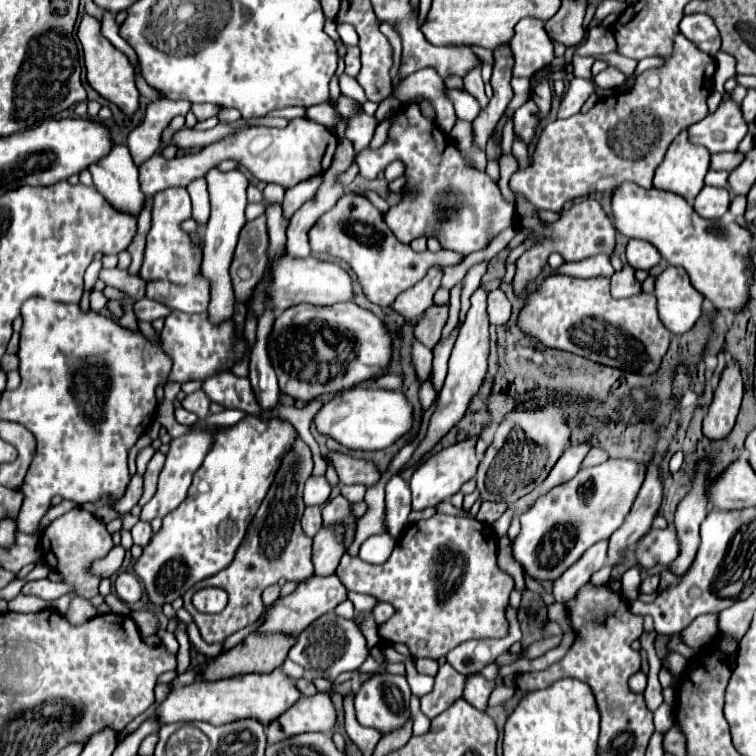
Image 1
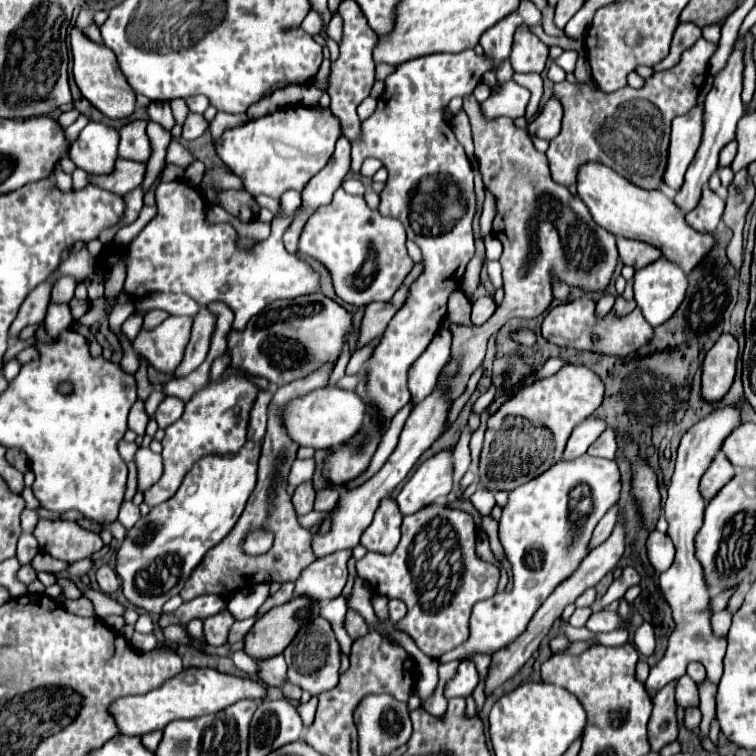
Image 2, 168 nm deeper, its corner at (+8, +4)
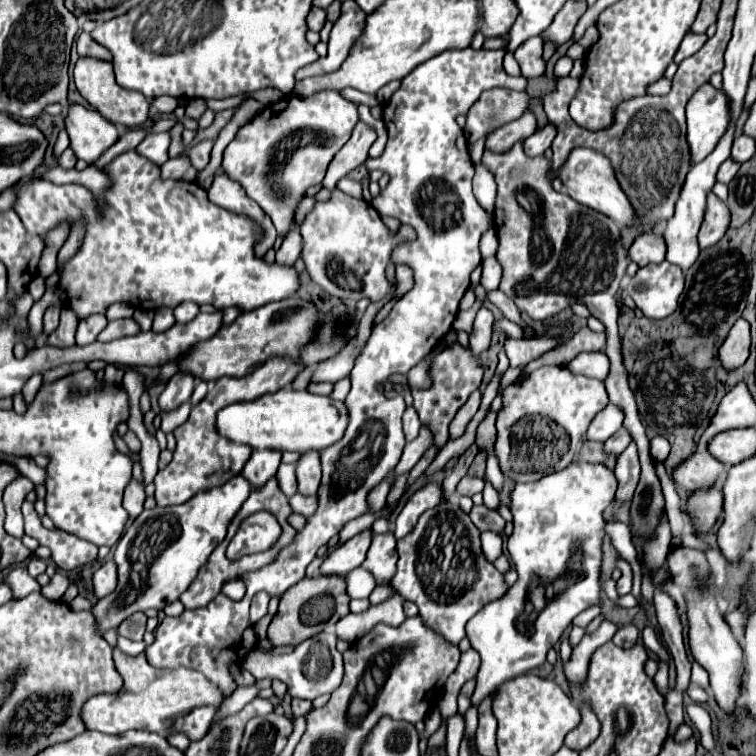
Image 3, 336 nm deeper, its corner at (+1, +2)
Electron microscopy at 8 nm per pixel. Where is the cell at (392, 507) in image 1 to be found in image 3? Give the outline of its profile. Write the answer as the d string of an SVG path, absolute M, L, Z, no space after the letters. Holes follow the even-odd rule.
M388 531L386 535L374 535L362 567L374 575L378 585L390 585L390 579L396 573L396 559L396 537Z

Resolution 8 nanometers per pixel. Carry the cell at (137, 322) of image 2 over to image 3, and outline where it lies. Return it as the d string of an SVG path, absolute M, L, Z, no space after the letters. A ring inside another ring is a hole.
M116 319L106 325L106 329L98 335L98 341L114 341L128 335L138 335L140 327L134 319Z

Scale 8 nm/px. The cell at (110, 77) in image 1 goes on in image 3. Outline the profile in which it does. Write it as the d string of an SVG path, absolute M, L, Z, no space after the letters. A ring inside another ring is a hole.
M78 59L76 67L74 67L74 85L80 91L80 95L96 109L100 111L108 121L116 123L116 125L124 125L124 127L138 127L142 123L146 123L148 119L148 101L142 93L138 91L126 91L122 87L118 87L118 83L114 81L114 69L112 63L108 61L100 61L100 59Z

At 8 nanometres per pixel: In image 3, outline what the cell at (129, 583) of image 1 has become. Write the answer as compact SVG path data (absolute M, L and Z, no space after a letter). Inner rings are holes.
M110 559L98 567L92 575L92 591L96 597L106 597L116 587L116 563Z

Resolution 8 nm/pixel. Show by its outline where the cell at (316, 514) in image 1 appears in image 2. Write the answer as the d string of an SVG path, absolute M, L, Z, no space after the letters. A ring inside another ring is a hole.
M313 483L299 485L299 489L293 493L293 505L297 515L307 515L309 511L313 511L313 499L315 499Z

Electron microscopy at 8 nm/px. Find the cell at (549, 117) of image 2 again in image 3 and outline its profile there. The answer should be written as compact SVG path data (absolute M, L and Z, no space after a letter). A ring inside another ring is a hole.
M548 123L546 127L542 127L534 135L530 135L530 139L524 141L524 153L528 157L538 157L552 145L552 141L554 141L554 125Z

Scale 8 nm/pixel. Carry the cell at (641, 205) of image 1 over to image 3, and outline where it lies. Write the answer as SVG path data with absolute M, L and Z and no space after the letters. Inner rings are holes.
M574 147L570 151L570 155L566 157L564 165L560 167L558 177L560 177L566 193L574 201L578 201L598 213L604 213L606 217L614 219L618 225L634 223L634 211L630 211L630 203L622 195L622 189L614 177L614 169L610 165L610 159L606 159L606 155L602 155L590 147Z

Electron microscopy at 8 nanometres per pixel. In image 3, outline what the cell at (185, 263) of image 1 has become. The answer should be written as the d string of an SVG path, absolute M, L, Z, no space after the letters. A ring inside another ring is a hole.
M136 151L118 155L104 167L104 171L112 185L102 193L102 197L96 197L84 185L54 185L32 177L24 177L12 187L16 191L12 209L18 211L24 227L34 235L44 237L44 233L64 221L70 227L78 221L86 223L86 233L76 255L58 265L58 285L66 291L68 305L78 319L94 313L104 315L112 303L130 303L140 309L174 309L184 301L194 301L198 305L210 303L218 309L240 307L242 311L252 311L254 307L262 307L296 293L298 273L294 267L292 273L270 273L270 265L254 255L254 245L260 239L260 227L250 217L210 203L206 199L206 191L194 183L160 179L160 167Z

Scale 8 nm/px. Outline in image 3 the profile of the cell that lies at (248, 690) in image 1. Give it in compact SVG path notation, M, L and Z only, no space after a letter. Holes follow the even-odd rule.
M116 645L110 647L114 651L114 663L118 665L118 673L122 675L124 685L118 693L100 693L90 697L82 705L80 715L90 731L120 735L130 729L140 729L164 735L164 731L170 729L170 723L174 723L176 717L190 713L194 707L210 703L214 703L214 707L220 707L224 701L214 683L210 683L204 675L190 671L188 667L180 667L174 671L156 671L154 667L150 667L150 663L146 663L144 655L130 657Z

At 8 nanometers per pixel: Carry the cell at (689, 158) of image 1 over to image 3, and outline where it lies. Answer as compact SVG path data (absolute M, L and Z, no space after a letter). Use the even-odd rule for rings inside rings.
M704 83L686 105L688 143L694 163L708 157L730 125L730 99L724 91Z

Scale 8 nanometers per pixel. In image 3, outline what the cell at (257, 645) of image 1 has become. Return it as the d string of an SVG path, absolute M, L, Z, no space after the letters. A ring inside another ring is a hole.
M318 575L318 577L304 577L298 581L286 595L282 595L278 613L272 619L268 627L268 639L274 647L280 645L298 645L320 631L326 629L326 625L338 623L344 615L350 613L348 609L350 597L346 593L346 579L342 575Z

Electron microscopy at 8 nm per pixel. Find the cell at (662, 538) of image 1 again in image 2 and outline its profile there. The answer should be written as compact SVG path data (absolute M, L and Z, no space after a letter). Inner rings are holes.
M651 531L651 535L647 537L647 557L651 561L651 565L661 573L663 569L669 569L673 563L673 555L675 555L675 547L673 541L659 531Z

